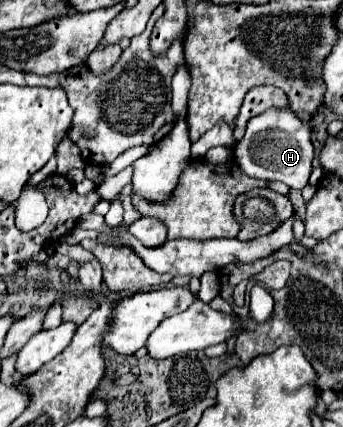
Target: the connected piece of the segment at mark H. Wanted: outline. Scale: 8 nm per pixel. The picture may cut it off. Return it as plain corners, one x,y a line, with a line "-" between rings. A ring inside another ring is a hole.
269,108
263,114
249,120
245,136
235,144
235,162
237,166
251,178
259,180
277,180
287,184
289,188
301,190
309,182
311,162
313,162
313,144
311,144
311,128
321,124
324,113
317,113
309,124
302,122
287,108

